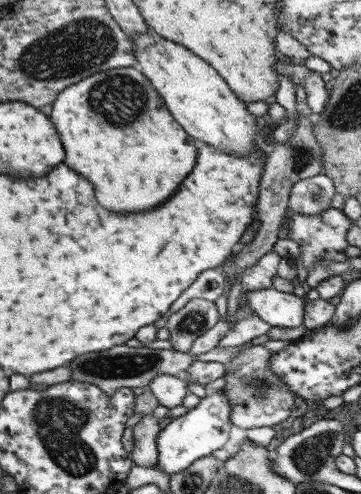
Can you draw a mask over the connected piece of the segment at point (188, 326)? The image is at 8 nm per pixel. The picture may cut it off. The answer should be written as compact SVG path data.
M196 298L177 312L173 312L162 324L169 330L172 349L188 353L194 340L210 330L218 321L219 314L215 303Z

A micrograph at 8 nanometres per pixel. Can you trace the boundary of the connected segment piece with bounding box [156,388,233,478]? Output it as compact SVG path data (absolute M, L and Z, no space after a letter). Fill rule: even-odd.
M223 388L209 391L200 399L200 403L186 414L175 419L168 418L164 421L162 431L156 441L158 448L158 463L156 466L168 474L168 478L186 470L195 461L205 458L214 452L224 448L228 442L232 421L230 420L231 406L229 398Z

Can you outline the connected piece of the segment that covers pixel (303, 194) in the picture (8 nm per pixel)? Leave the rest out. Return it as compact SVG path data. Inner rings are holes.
M324 173L295 182L289 194L289 207L305 215L320 214L329 209L336 194L333 180Z

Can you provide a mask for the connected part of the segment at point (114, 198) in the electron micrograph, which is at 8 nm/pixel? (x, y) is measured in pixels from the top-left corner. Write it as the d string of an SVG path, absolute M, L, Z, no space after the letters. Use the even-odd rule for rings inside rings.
M137 66L98 72L68 86L55 98L49 117L61 136L65 163L96 186L96 198L108 210L140 212L162 204L196 164L196 140L182 130L182 125L178 126L160 94Z

